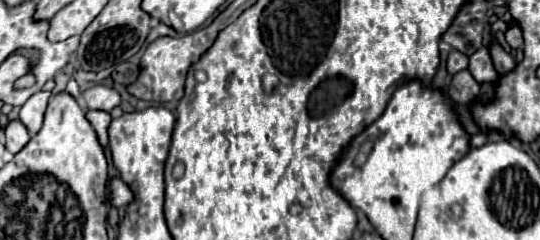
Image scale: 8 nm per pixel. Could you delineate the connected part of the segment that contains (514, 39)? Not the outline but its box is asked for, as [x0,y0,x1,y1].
[506,22,523,49]

